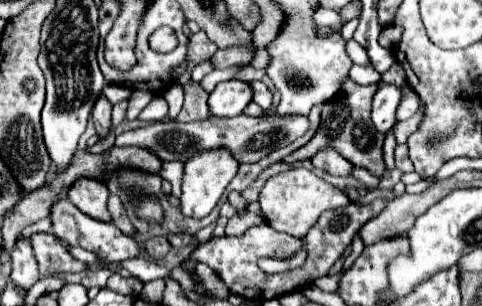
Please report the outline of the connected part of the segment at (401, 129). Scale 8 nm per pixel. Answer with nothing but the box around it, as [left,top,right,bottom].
[393,111,421,145]

